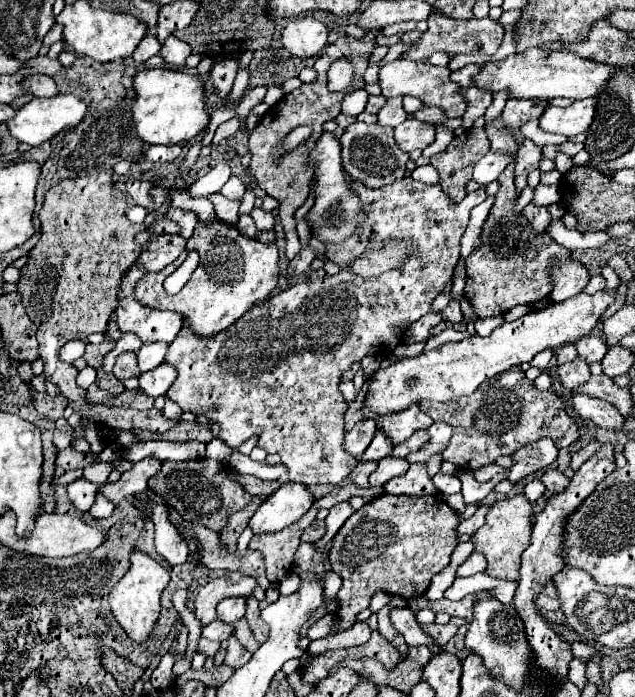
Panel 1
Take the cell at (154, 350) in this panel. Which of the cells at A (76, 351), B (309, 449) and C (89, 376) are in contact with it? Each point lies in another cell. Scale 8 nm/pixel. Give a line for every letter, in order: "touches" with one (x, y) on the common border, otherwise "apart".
A: apart
B: touches (166, 353)
C: apart

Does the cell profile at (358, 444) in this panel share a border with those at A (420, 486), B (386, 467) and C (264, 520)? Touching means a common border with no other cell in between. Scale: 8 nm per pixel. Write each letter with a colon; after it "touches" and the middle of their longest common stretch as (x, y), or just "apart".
A: apart
B: apart
C: apart

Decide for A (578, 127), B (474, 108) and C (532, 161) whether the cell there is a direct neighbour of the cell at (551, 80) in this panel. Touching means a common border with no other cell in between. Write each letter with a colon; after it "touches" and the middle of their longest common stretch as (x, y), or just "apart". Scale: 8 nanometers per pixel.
A: touches (584, 98)
B: touches (481, 91)
C: apart

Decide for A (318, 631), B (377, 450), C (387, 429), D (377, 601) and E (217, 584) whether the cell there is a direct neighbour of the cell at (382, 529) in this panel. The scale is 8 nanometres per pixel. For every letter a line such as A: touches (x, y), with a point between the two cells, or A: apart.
A: touches (336, 622)
B: apart
C: apart
D: touches (377, 591)
E: apart

